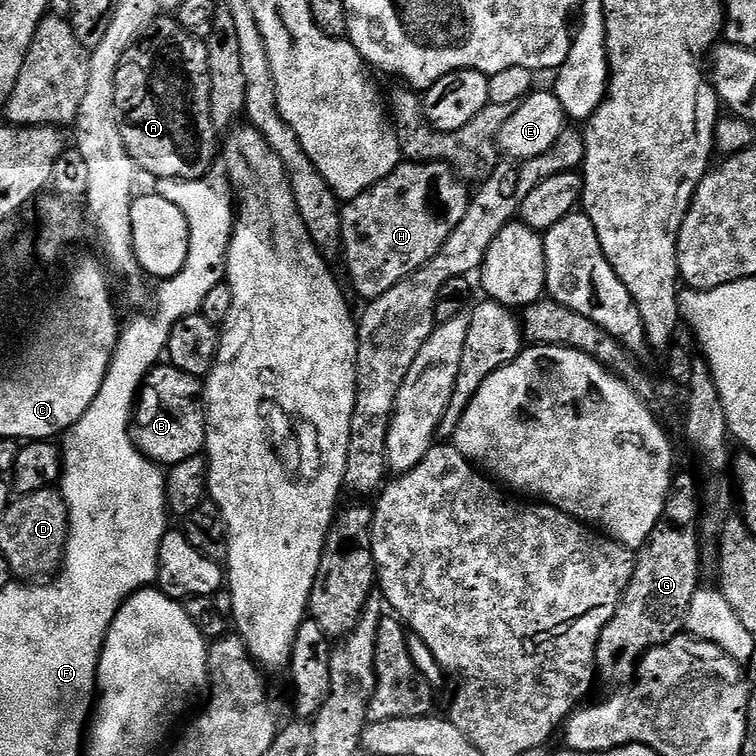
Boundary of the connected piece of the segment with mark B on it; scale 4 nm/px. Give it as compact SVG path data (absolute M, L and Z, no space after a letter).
M153 368L144 377L134 405L136 447L157 465L171 466L181 464L191 456L201 455L205 451L207 439L206 405L202 399L201 381L181 368Z

